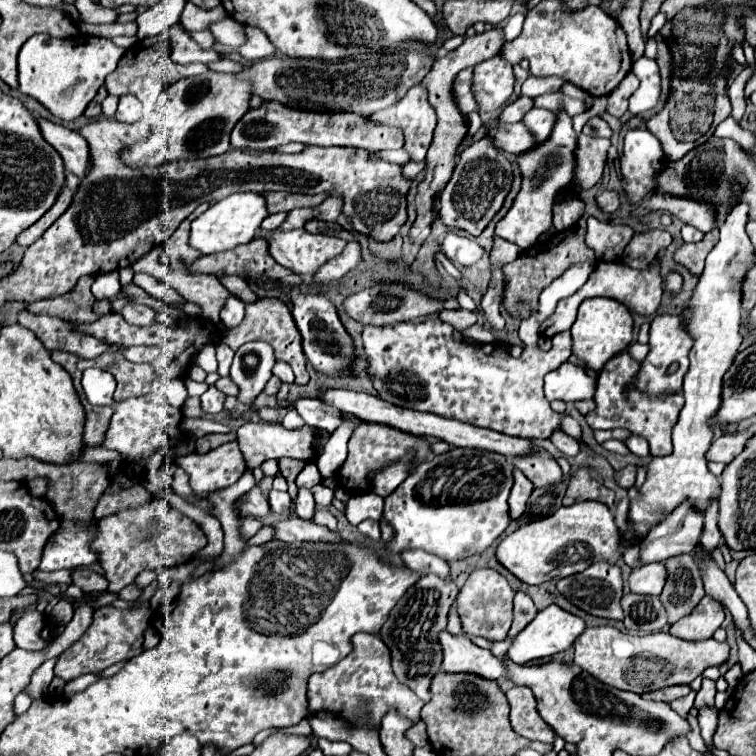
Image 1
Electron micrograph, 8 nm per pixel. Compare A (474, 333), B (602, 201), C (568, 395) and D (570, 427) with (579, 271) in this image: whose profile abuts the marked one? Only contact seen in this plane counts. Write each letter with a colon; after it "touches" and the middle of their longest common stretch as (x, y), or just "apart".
A: touches (486, 342)
B: apart
C: touches (544, 380)
D: touches (560, 421)

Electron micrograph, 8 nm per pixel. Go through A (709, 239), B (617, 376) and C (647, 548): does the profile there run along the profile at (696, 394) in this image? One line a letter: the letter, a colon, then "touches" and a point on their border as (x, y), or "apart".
A: touches (708, 252)
B: touches (673, 427)
C: touches (669, 514)

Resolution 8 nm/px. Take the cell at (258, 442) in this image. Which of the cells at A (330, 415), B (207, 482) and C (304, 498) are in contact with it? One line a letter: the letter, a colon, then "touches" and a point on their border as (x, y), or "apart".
A: touches (310, 426)
B: touches (242, 454)
C: apart

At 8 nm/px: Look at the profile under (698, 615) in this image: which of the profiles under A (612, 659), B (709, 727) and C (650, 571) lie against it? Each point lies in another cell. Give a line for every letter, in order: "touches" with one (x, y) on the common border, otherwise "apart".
A: touches (687, 639)
B: apart
C: apart

